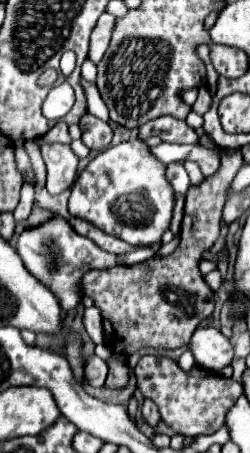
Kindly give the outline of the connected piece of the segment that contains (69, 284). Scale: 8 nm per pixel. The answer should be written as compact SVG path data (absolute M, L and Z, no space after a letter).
M60 216L52 218L50 222L32 228L32 230L24 230L18 238L18 254L24 262L24 266L28 268L28 272L32 276L36 276L40 282L44 282L60 300L62 300L62 308L64 312L76 308L82 300L82 292L80 292L80 280L82 274L92 270L92 268L108 268L108 266L118 266L118 264L126 264L132 266L136 262L144 262L148 258L154 258L160 250L160 242L152 244L152 246L142 246L136 248L132 252L124 252L124 254L110 254L102 248L98 248L92 240L78 236L70 224L66 220L62 220Z

